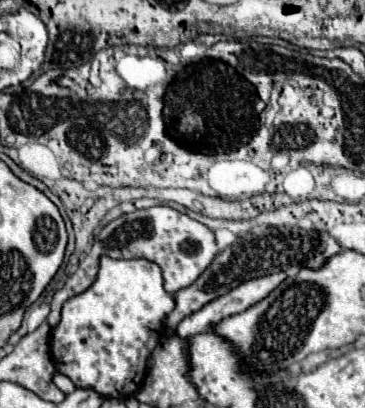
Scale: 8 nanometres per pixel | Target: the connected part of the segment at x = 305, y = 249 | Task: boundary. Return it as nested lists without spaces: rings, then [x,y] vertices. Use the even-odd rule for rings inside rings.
[[[266,228],[260,234],[242,234],[238,240],[216,254],[212,264],[198,276],[198,280],[174,294],[176,308],[166,316],[164,324],[174,330],[178,322],[192,312],[198,312],[206,302],[212,302],[214,298],[220,298],[222,294],[228,294],[234,286],[240,286],[242,282],[248,282],[250,278],[260,278],[266,274],[282,272],[290,266],[306,266],[310,270],[320,270],[326,264],[326,258],[332,258],[334,254],[342,252],[342,246],[336,242],[334,236],[328,232],[316,232],[316,230],[302,230],[302,228]]]

